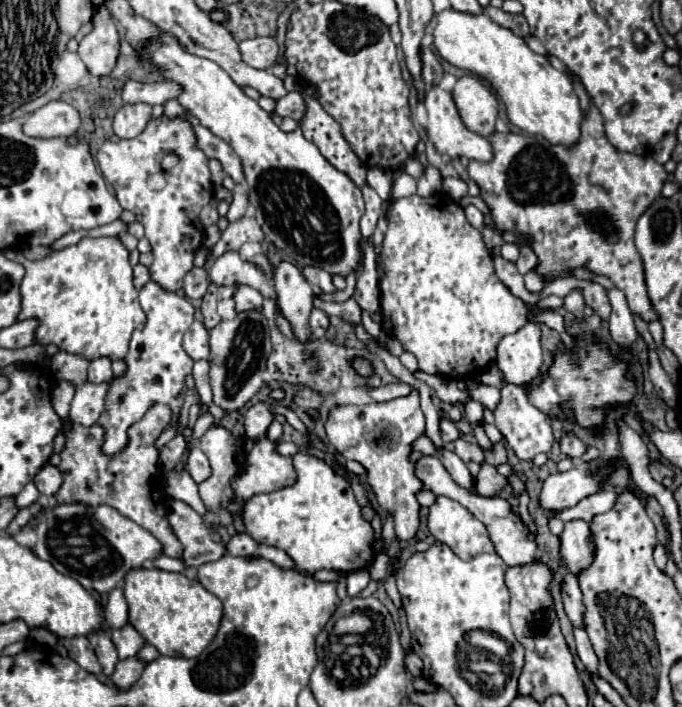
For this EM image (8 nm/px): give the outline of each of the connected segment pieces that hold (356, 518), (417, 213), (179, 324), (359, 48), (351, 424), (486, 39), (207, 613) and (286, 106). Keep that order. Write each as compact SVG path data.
M296 453L292 457L296 469L296 481L290 487L282 487L272 493L252 495L242 509L242 519L246 533L258 543L274 545L284 549L298 565L300 573L312 575L320 569L334 569L342 573L354 573L366 569L374 561L374 529L370 521L362 517L362 507L358 505L350 483L340 477L324 459L308 453Z
M410 195L398 199L388 211L388 231L380 263L386 269L386 277L380 283L382 327L388 335L396 337L406 351L416 355L420 369L426 373L476 379L496 357L500 339L528 323L526 303L522 305L522 299L514 297L500 283L480 231L466 221L464 209L448 195L428 199Z
M148 281L140 291L140 305L146 313L146 325L144 329L132 333L130 351L124 359L128 365L128 371L124 375L124 381L112 379L110 391L106 397L106 409L98 419L98 425L106 429L104 447L102 447L106 455L116 455L126 447L128 427L140 421L154 403L170 405L174 413L174 419L172 419L174 423L178 419L182 399L184 399L184 377L192 373L194 361L188 359L186 351L182 349L184 331L194 321L194 307L190 305L190 301L184 295L170 293L162 289L158 283Z
M324 1L306 11L296 9L292 13L286 33L286 51L284 57L296 65L298 77L318 87L320 105L342 125L344 137L360 161L366 167L402 169L406 159L414 155L418 131L410 121L410 91L402 79L396 45L388 27L362 9L358 23L358 11L354 7L340 1Z
M412 389L410 395L398 397L386 403L372 405L340 405L334 407L326 421L326 435L336 451L344 459L360 461L368 471L368 485L372 487L378 505L394 515L396 537L412 539L418 531L418 501L416 493L422 489L420 479L414 475L414 463L408 461L410 445L416 437L424 433L424 413L420 409L418 391Z
M458 11L436 13L434 45L444 61L486 79L506 105L512 125L530 135L540 135L552 145L574 147L580 141L582 111L572 81L566 73L556 71L546 57L534 53L522 37L490 21L486 13L468 15Z
M154 567L130 569L124 577L124 597L128 603L130 625L162 655L170 657L200 655L214 639L222 619L220 599L184 573L156 571Z
M292 91L288 93L286 97L278 99L276 103L276 113L280 117L292 117L296 121L302 121L304 113L306 113L306 103L304 103L304 97L300 91Z

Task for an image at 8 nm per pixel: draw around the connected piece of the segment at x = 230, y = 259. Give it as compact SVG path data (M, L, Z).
M228 251L228 255L222 255L220 259L210 259L206 271L216 285L248 285L258 289L262 297L276 301L276 289L266 273L258 265L244 261L238 251Z

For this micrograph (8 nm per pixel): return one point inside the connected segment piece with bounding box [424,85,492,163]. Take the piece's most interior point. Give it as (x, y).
(445, 128)

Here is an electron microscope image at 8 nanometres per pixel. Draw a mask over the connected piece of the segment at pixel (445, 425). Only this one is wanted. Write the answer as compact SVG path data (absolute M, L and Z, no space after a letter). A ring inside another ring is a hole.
M440 419L440 433L442 433L444 443L458 439L458 429L456 429L454 421L450 421L450 419Z

